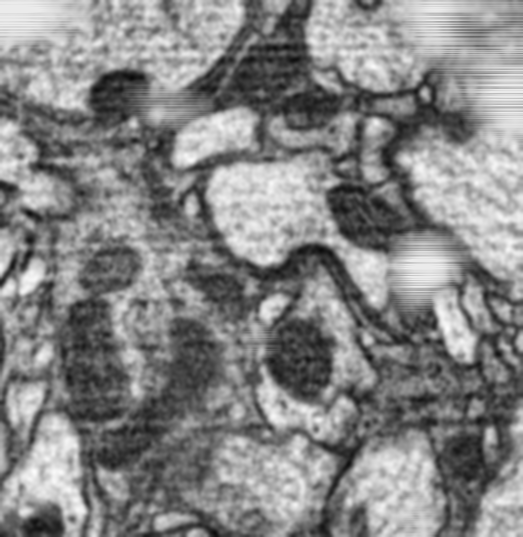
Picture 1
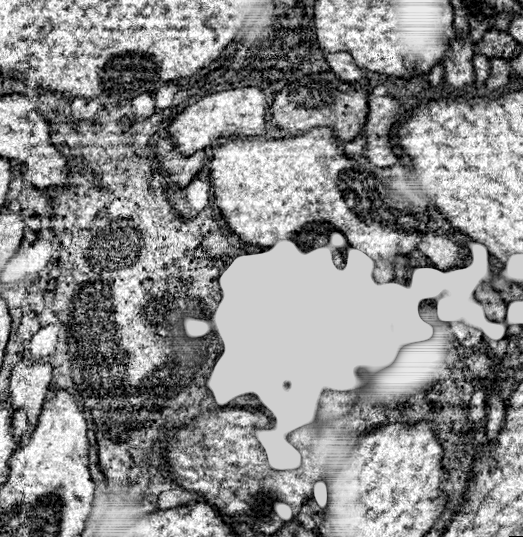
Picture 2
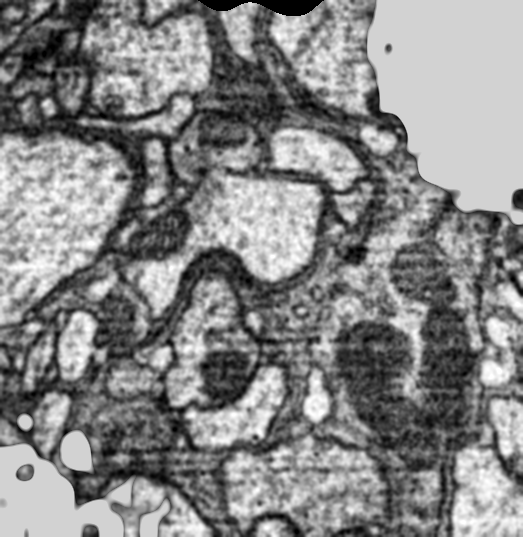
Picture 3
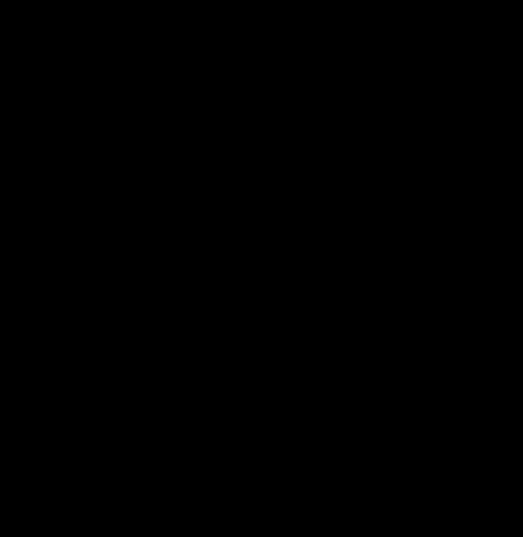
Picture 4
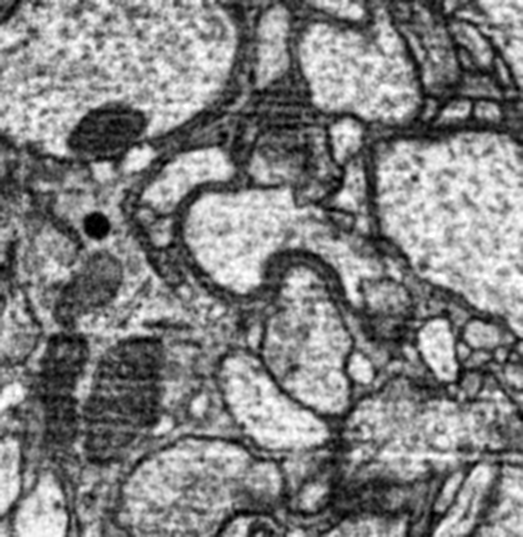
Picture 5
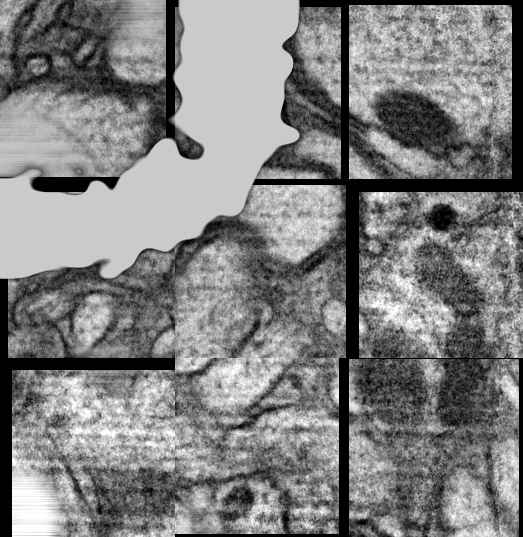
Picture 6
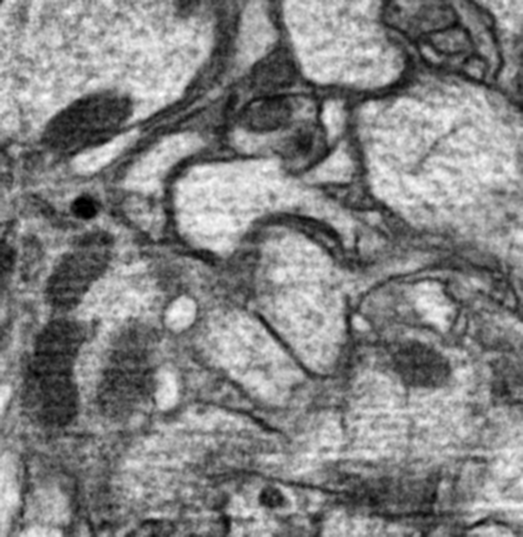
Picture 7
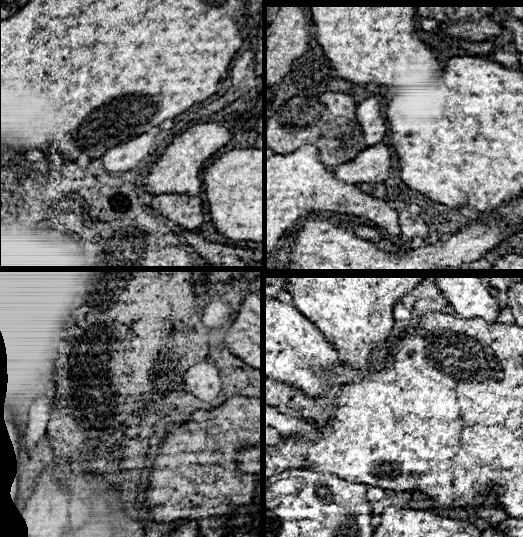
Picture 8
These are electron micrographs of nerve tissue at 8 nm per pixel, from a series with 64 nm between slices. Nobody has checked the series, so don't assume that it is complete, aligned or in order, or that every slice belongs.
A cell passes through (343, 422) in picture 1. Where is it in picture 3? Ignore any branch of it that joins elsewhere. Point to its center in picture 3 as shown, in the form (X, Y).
(247, 418)

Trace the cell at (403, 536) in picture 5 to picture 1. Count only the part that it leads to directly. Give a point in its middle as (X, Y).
(394, 483)

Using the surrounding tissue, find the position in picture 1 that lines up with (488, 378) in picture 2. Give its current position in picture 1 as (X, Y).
(481, 395)

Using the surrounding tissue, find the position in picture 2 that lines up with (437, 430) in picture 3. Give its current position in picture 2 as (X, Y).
(100, 399)

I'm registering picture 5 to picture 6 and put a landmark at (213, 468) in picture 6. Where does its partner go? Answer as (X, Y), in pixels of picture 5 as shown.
(288, 502)

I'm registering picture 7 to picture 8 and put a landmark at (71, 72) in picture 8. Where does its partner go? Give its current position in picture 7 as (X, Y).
(38, 76)

